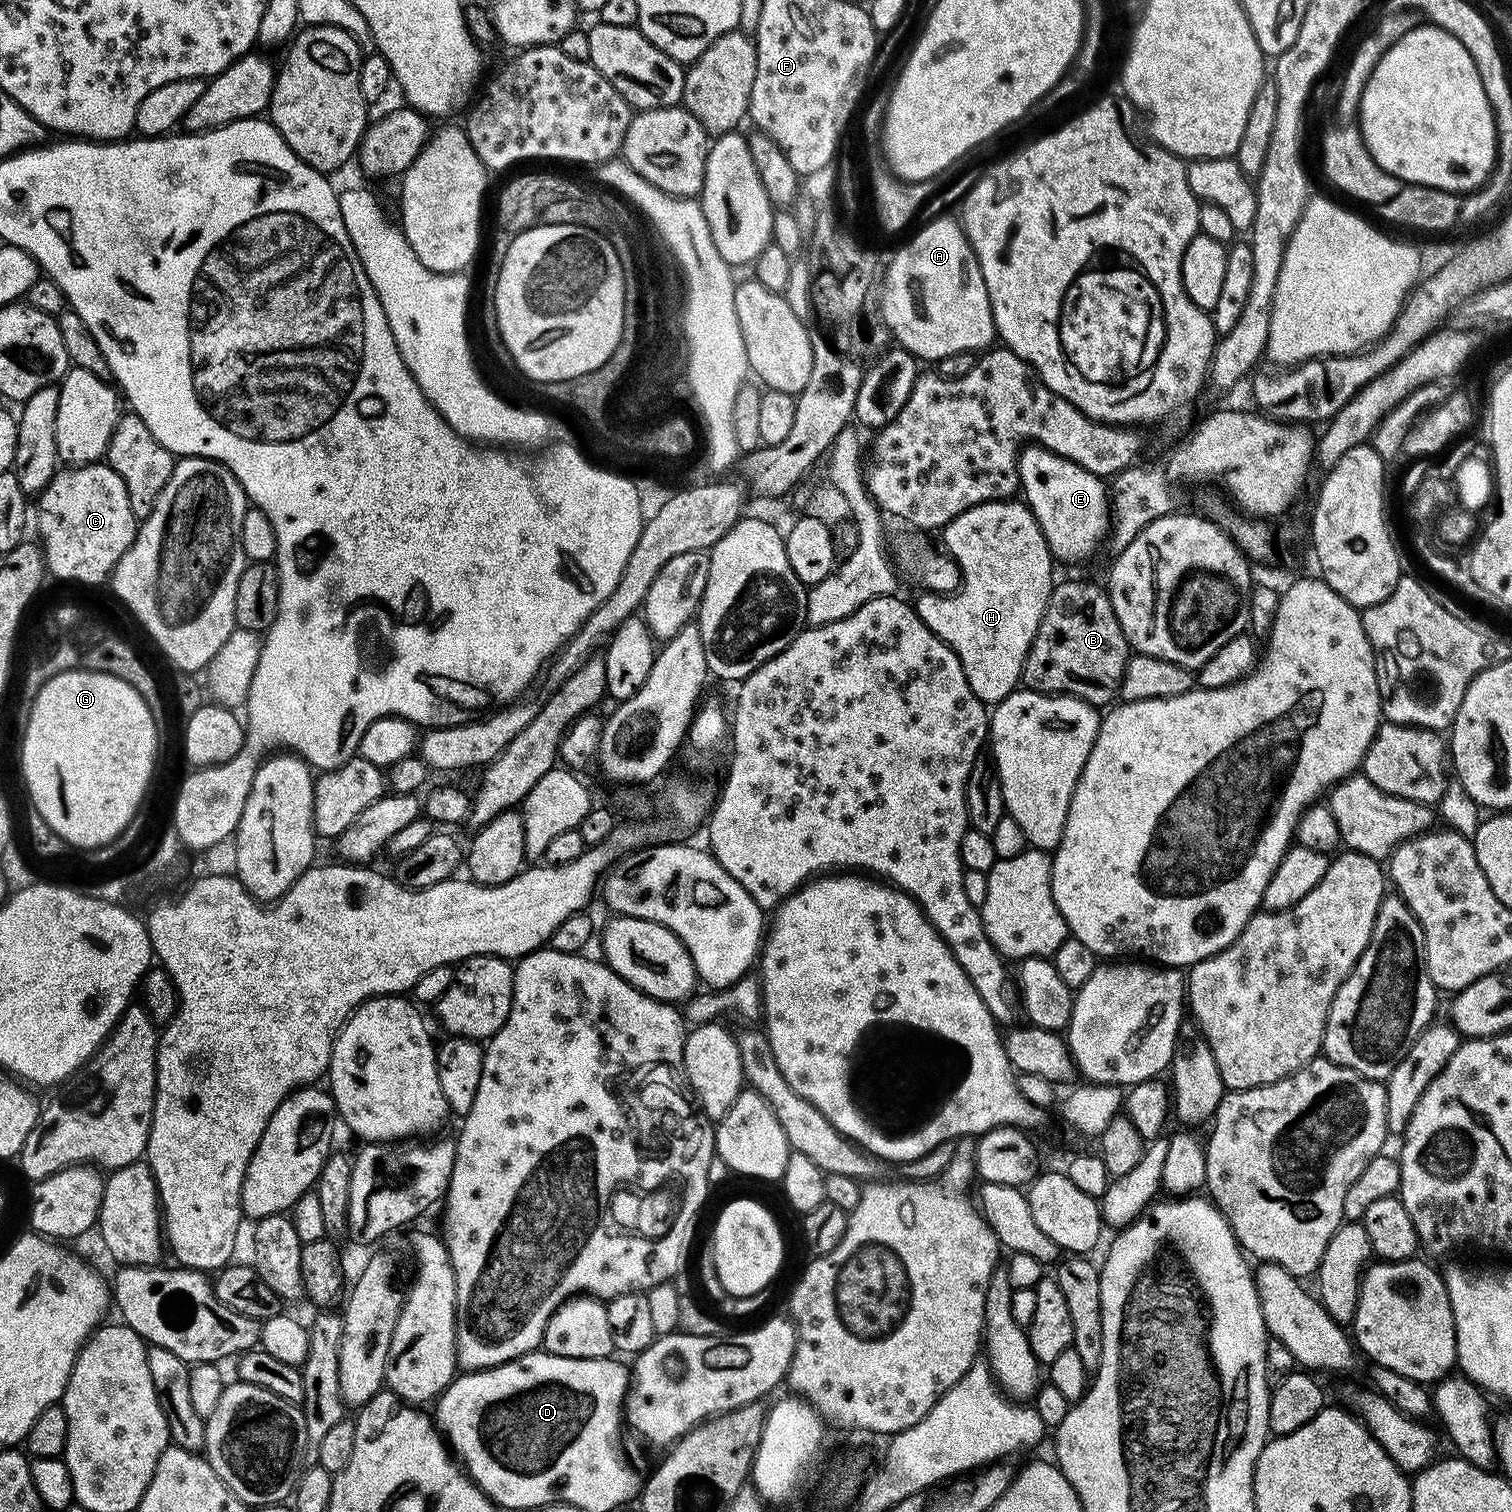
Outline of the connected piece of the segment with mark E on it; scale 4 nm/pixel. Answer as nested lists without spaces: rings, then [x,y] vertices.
[[[1021,447],[1018,470],[1020,471],[1020,487],[1023,499],[1026,501],[1028,509],[1034,514],[1053,557],[1057,561],[1065,560],[1068,564],[1076,564],[1079,560],[1094,555],[1099,550],[1100,543],[1103,540],[1105,543],[1110,532],[1109,485],[1101,477],[1090,474],[1090,470],[1050,452],[1048,448]]]

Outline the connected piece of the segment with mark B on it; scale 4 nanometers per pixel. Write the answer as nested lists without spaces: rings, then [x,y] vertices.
[[[1068,580],[1053,587],[1038,634],[1028,651],[1024,663],[1022,684],[1025,689],[1045,694],[1067,694],[1077,696],[1088,704],[1111,705],[1117,699],[1124,671],[1128,665],[1130,649],[1122,626],[1114,614],[1107,591],[1096,584],[1083,584],[1080,580]]]

